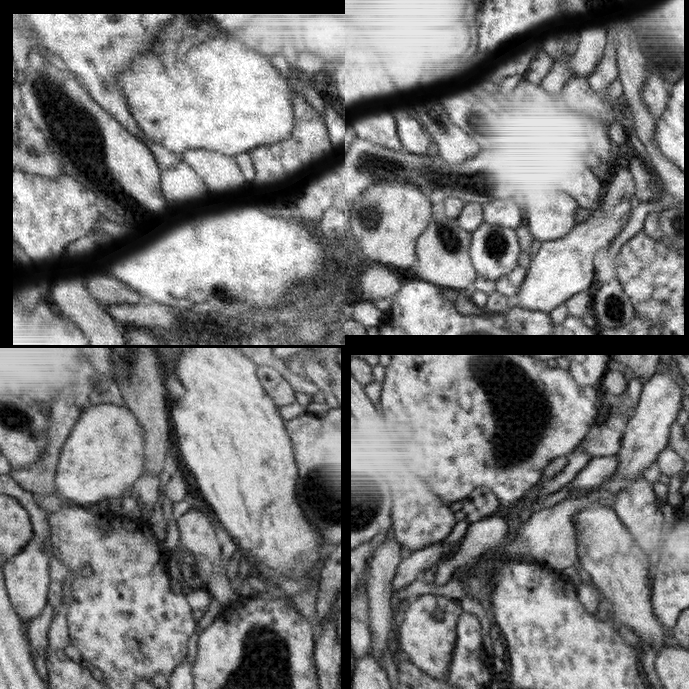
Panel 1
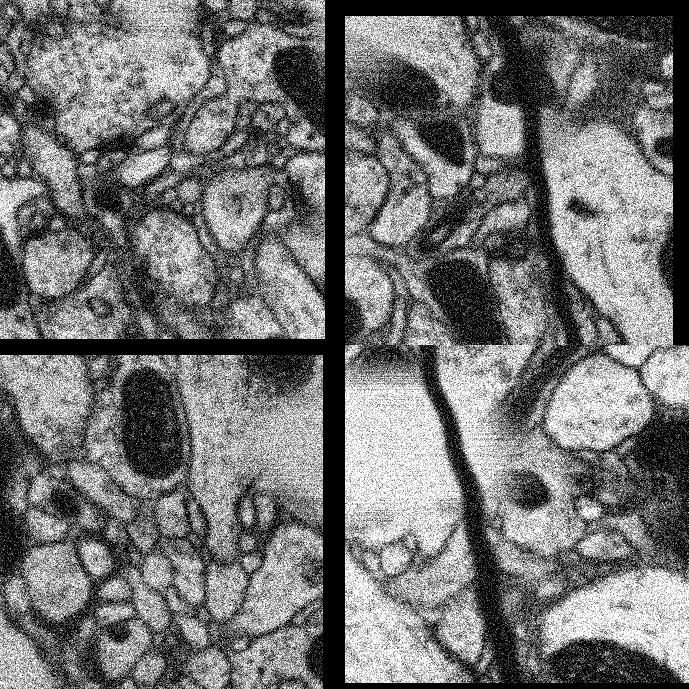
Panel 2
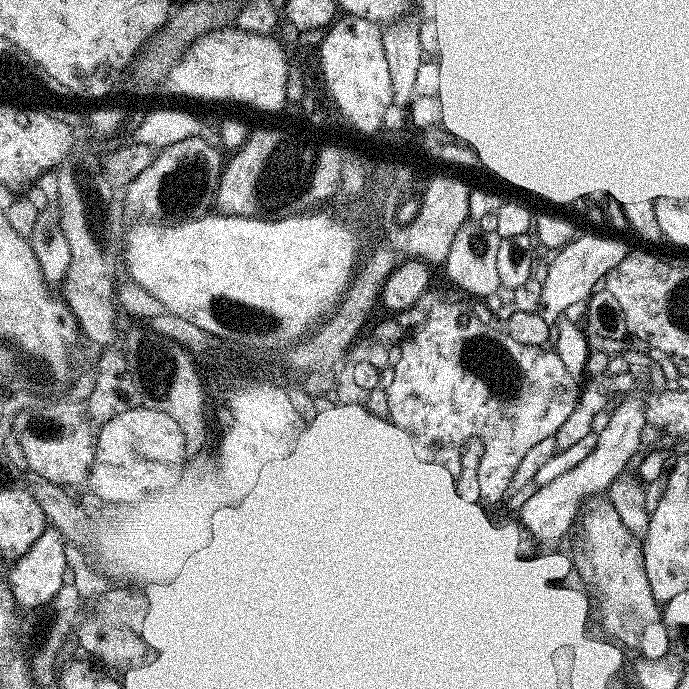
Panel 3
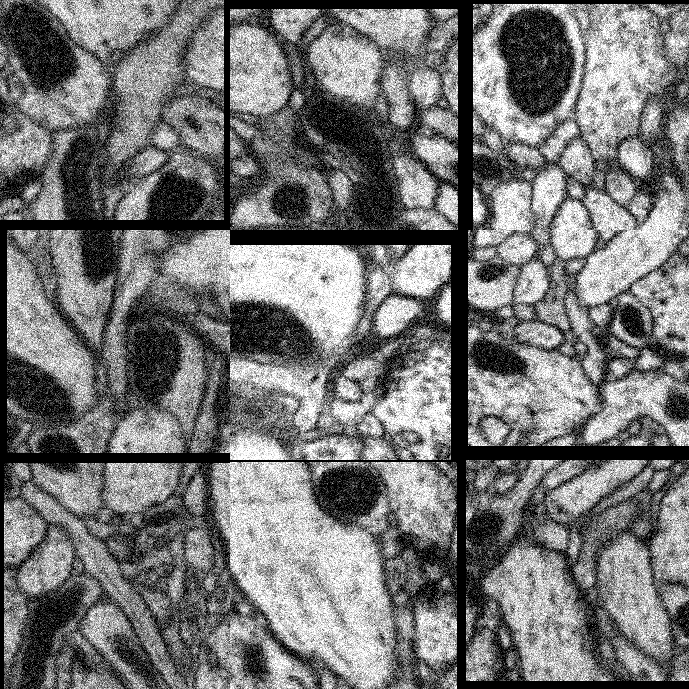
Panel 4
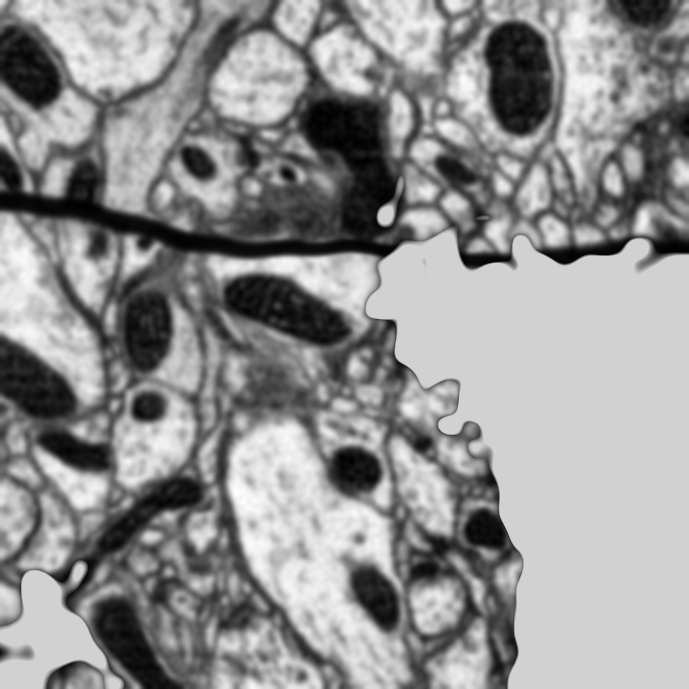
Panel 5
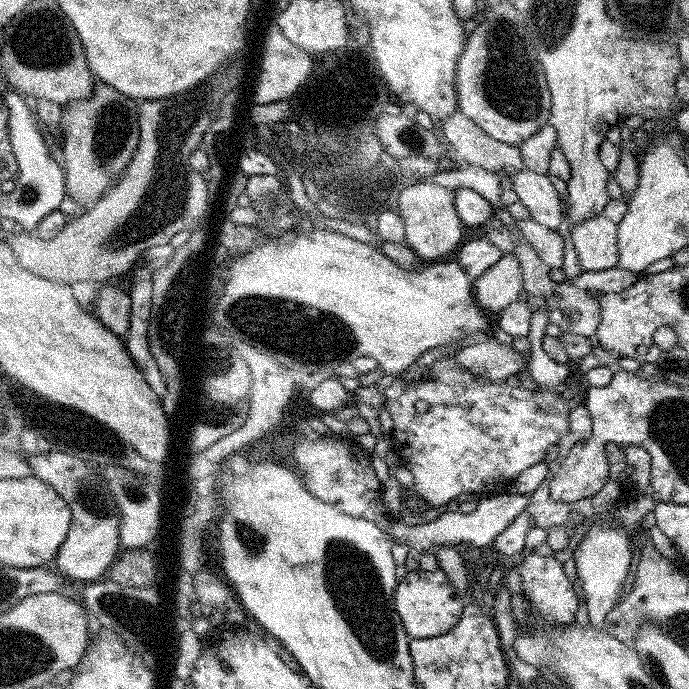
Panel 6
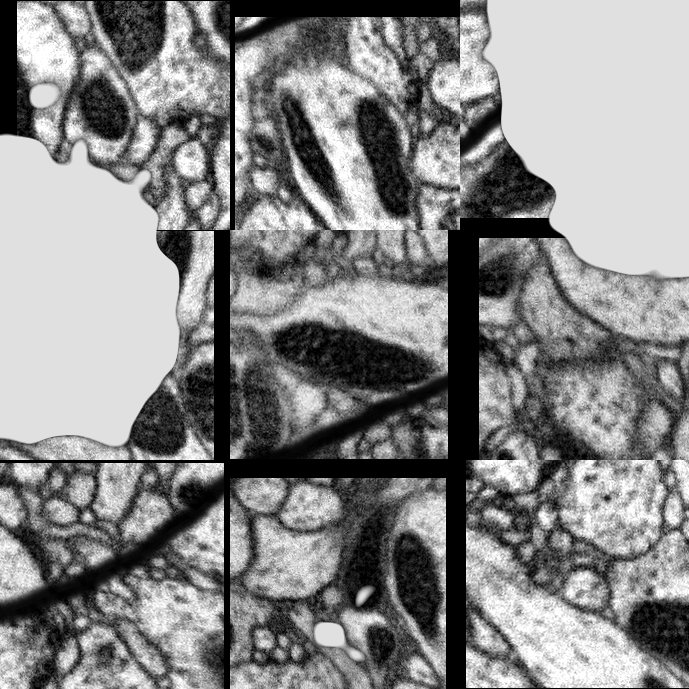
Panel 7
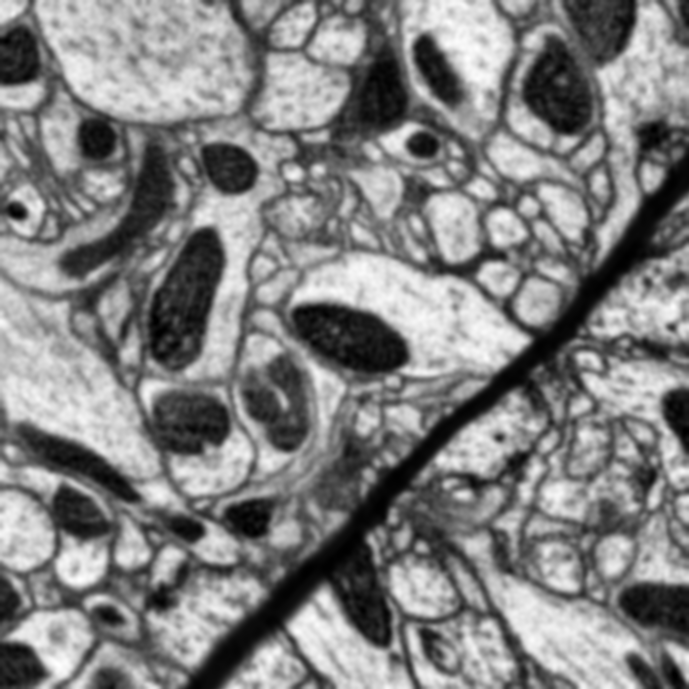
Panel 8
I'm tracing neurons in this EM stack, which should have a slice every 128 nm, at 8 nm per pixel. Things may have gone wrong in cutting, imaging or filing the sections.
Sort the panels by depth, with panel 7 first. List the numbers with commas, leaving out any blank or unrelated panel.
7, 8, 6, 2, 5, 4, 3, 1

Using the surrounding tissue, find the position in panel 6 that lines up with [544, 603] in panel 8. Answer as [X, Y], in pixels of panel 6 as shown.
[542, 616]

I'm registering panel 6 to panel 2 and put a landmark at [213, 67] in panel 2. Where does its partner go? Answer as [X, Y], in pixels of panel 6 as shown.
[578, 415]

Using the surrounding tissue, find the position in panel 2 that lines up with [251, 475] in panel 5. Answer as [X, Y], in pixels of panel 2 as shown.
[558, 162]

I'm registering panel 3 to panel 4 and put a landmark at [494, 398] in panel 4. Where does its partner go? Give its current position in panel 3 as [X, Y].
[477, 414]

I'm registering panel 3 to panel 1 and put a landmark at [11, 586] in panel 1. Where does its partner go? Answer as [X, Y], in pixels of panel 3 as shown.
[21, 585]

